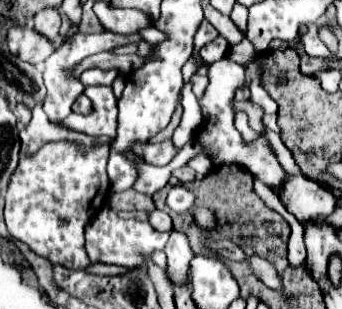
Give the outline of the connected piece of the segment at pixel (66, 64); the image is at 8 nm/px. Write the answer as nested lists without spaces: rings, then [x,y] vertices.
[[[101,32],[101,34],[73,34],[69,36],[49,58],[47,58],[47,70],[45,70],[45,86],[47,86],[47,98],[45,98],[45,104],[43,104],[43,110],[47,112],[49,120],[53,124],[59,124],[59,118],[67,118],[71,114],[71,104],[73,104],[73,96],[79,96],[83,94],[83,84],[79,80],[73,80],[73,78],[67,78],[67,70],[71,70],[77,62],[81,62],[85,56],[91,56],[91,54],[97,54],[101,50],[111,50],[115,46],[121,46],[121,44],[127,44],[127,42],[139,42],[141,38],[137,34],[131,34],[131,36],[119,36],[119,34],[113,34],[113,32]]]

